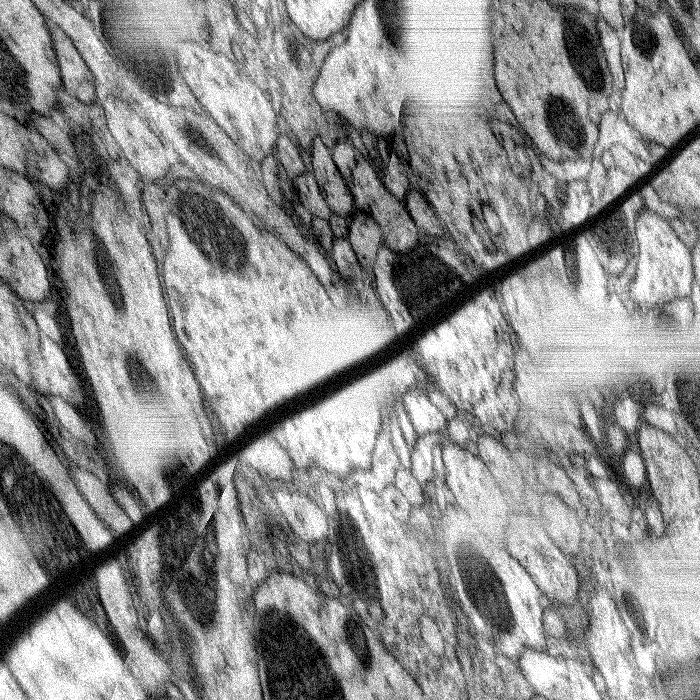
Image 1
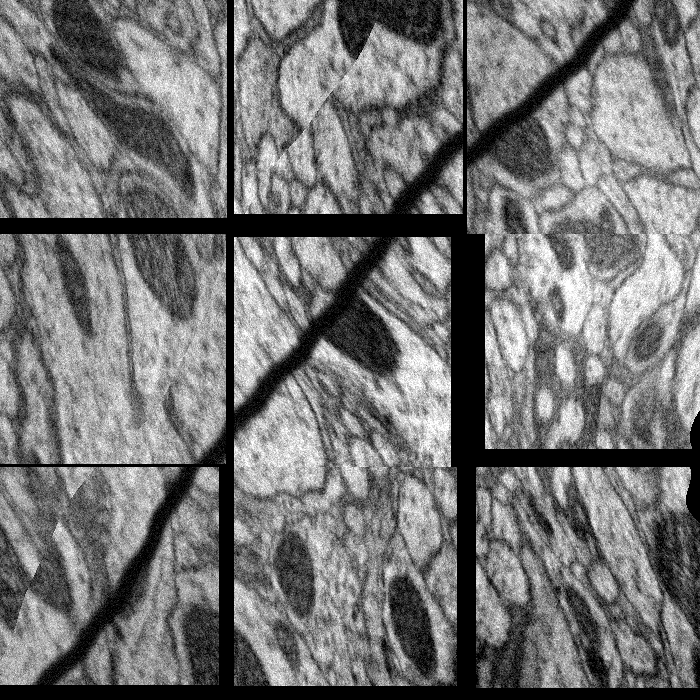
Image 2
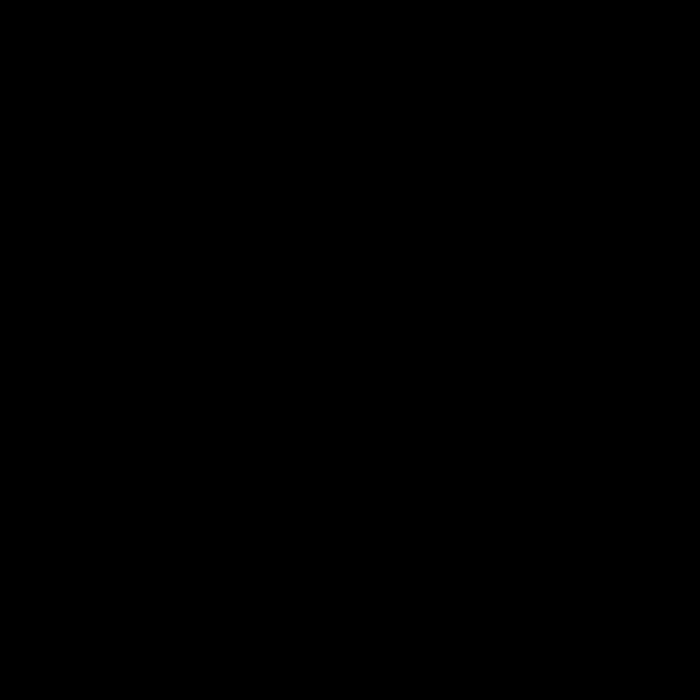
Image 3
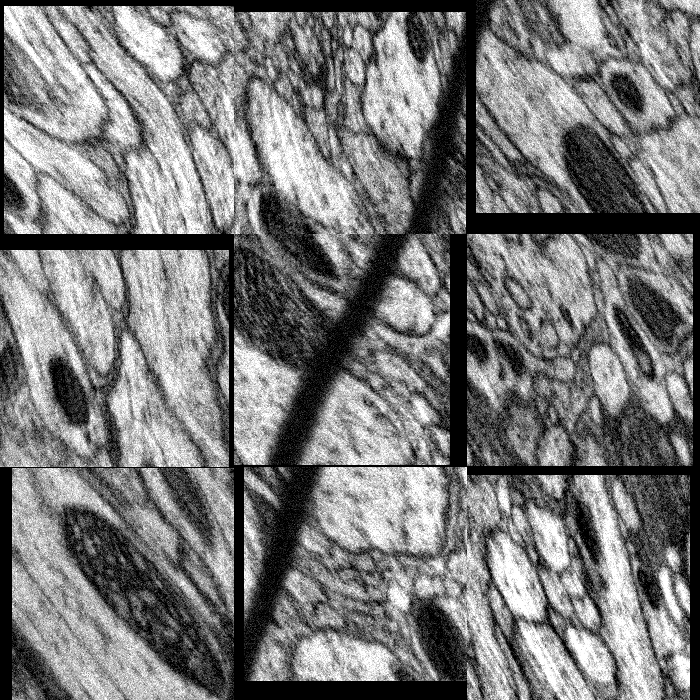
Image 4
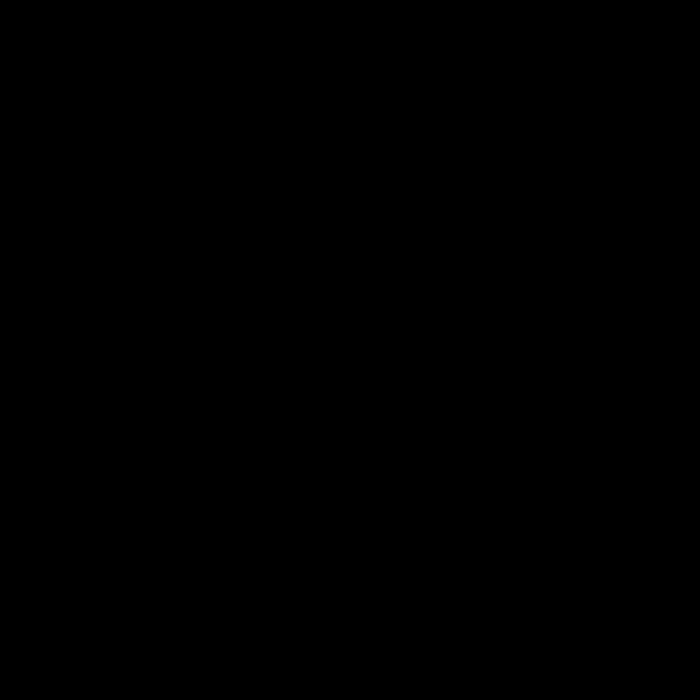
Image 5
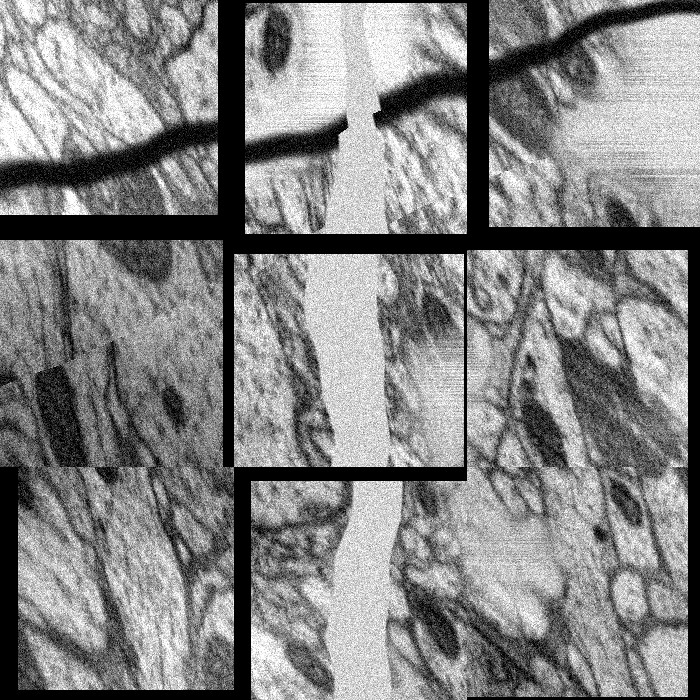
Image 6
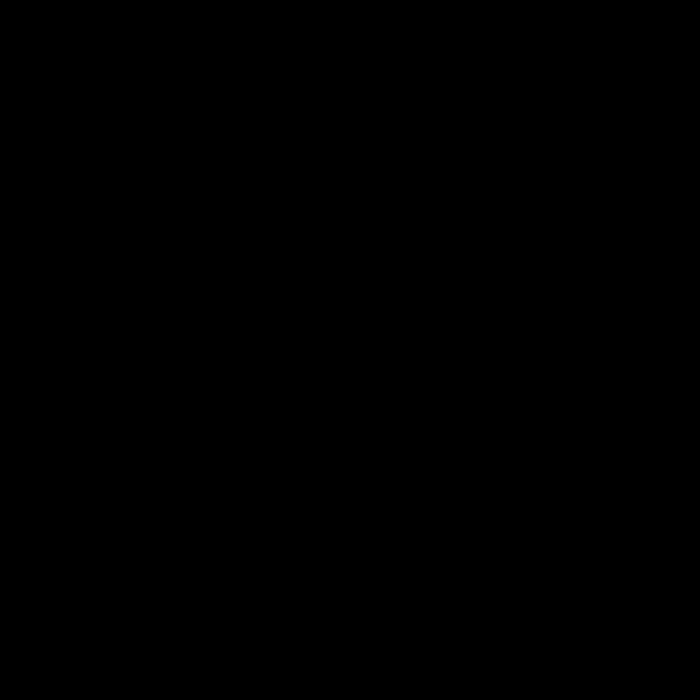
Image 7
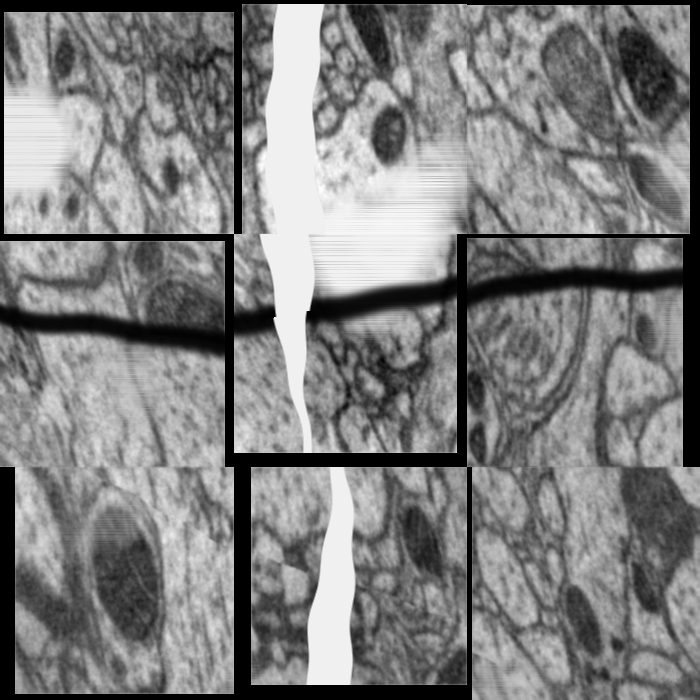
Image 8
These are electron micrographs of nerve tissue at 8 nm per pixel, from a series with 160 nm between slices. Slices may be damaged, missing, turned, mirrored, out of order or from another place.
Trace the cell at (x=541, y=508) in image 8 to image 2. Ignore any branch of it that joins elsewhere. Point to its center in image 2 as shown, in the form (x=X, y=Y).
(x=449, y=496)

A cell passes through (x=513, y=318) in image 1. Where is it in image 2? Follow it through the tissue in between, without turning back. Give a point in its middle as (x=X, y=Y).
(x=513, y=341)

